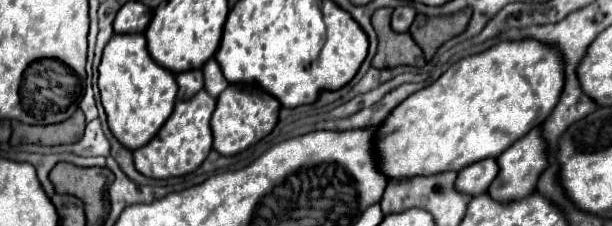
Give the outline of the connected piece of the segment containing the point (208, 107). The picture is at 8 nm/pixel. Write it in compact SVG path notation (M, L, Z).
M204 89L188 101L178 101L174 107L174 113L162 125L158 135L150 143L134 151L136 169L142 175L152 177L152 179L178 177L178 175L186 175L198 169L212 149L210 117L214 113L214 107L216 107L216 99L212 99Z

